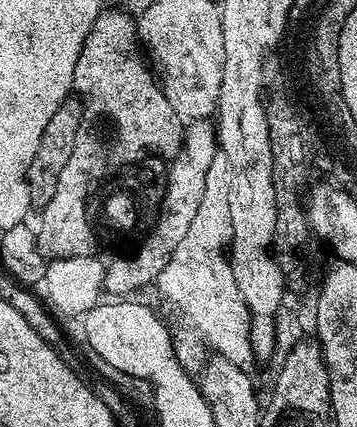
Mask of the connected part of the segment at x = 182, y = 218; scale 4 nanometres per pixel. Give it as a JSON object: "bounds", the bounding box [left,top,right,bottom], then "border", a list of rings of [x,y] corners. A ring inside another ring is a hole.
{"bounds":[103,119,220,298],"border":[[[210,119],[193,120],[186,125],[183,134],[183,145],[181,150],[170,161],[171,169],[167,172],[167,189],[163,192],[163,201],[160,199],[157,204],[157,215],[155,217],[155,229],[153,234],[149,234],[128,256],[119,256],[115,261],[107,264],[107,273],[105,274],[105,282],[103,283],[104,293],[110,294],[115,298],[127,298],[130,292],[139,292],[142,288],[147,288],[158,281],[161,270],[165,270],[165,266],[173,258],[173,250],[177,250],[177,246],[181,242],[181,238],[185,238],[185,234],[189,230],[189,226],[193,222],[193,217],[197,214],[197,209],[201,206],[201,198],[207,196],[207,175],[209,170],[213,168],[213,158],[220,155],[219,138],[217,128]]]}

